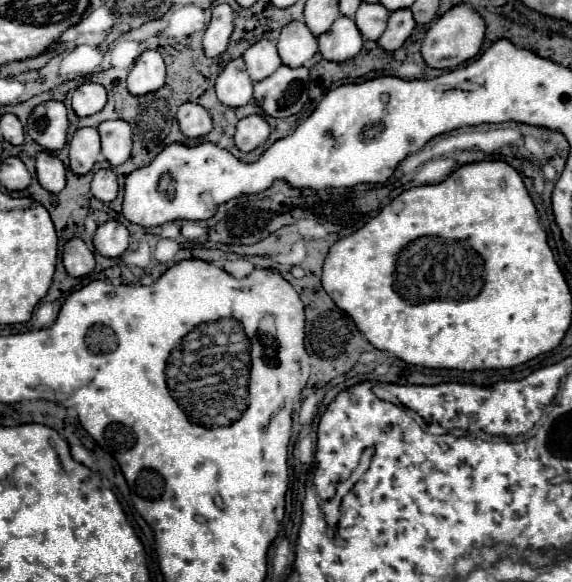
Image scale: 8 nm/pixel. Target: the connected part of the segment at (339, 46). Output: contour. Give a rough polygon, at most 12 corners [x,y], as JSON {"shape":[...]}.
{"shape":[[339,17],[319,37],[327,61],[349,61],[363,37],[349,17]]}

